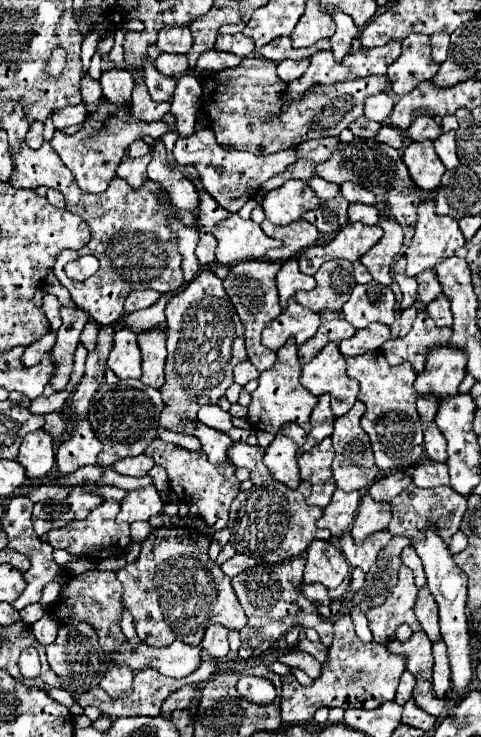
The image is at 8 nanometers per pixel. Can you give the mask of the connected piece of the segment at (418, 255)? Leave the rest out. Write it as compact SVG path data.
M423 200L419 204L419 220L415 226L415 236L411 246L405 252L405 260L407 260L407 276L417 276L425 270L433 270L441 260L449 258L455 254L457 248L461 248L465 244L463 232L457 226L457 220L449 218L449 216L439 216L435 212L435 202L433 200Z

